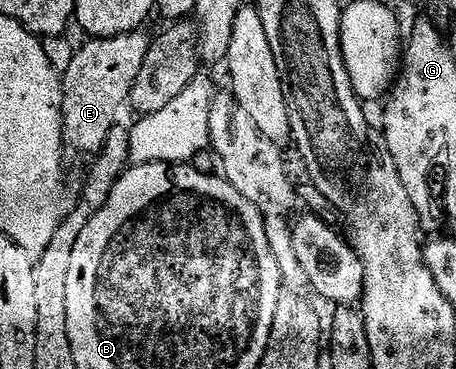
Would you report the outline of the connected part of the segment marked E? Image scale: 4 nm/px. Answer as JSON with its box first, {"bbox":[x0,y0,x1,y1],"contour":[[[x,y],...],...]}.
{"bbox":[62,29,150,156],"contour":[[[142,29],[131,34],[122,34],[112,38],[91,38],[84,46],[80,45],[73,56],[73,64],[62,71],[63,79],[63,140],[68,151],[76,150],[79,154],[94,156],[103,149],[109,132],[120,121],[119,113],[130,103],[134,82],[137,80],[141,66],[145,63],[150,50],[150,37],[143,35]]]}

